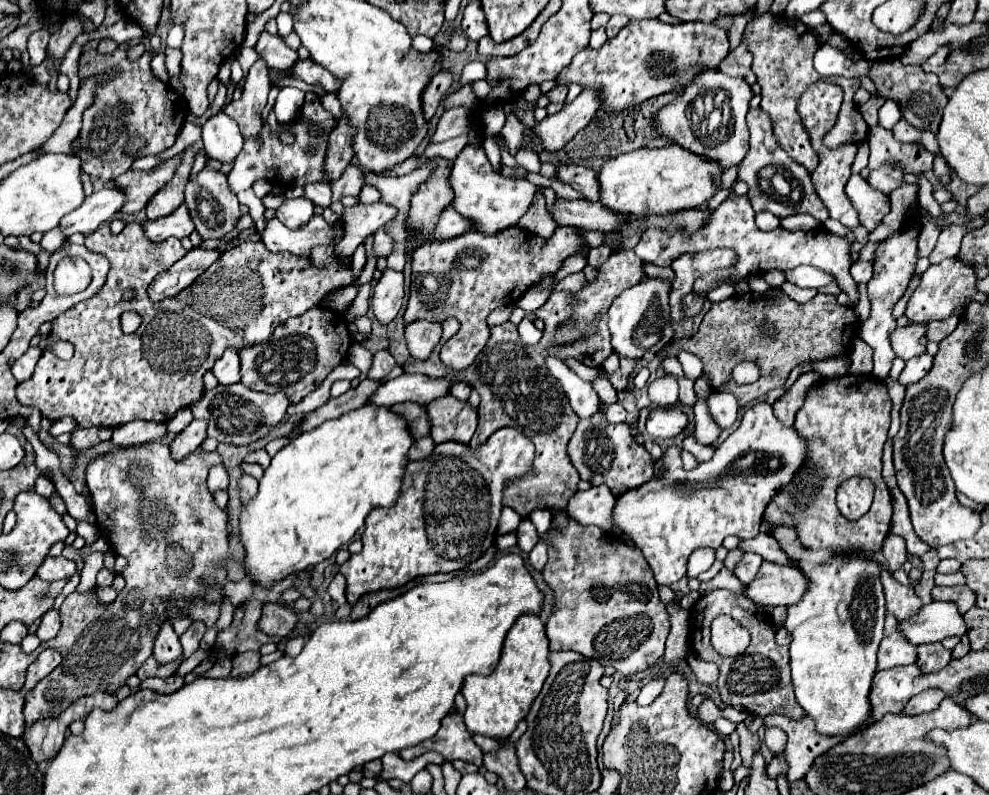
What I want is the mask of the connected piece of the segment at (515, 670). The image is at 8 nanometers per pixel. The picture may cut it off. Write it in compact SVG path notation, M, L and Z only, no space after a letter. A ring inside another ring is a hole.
M521 616L517 624L509 630L501 662L491 676L467 676L461 694L467 700L465 726L471 734L489 736L495 740L507 740L517 724L527 716L533 700L539 696L545 678L549 676L549 642L545 636L545 626L537 616Z

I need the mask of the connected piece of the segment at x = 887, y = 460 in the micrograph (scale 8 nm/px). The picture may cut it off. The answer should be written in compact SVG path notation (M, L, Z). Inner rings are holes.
M888 438L883 447L883 480L893 490L897 488L896 470L893 463L893 439Z

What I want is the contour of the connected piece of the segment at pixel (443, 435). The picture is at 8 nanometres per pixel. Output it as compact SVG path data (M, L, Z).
M449 394L443 400L433 400L433 404L427 404L427 408L433 420L431 436L437 444L449 440L469 444L479 420L475 406Z

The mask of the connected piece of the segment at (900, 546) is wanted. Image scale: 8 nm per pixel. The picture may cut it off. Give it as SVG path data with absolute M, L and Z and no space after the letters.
M889 532L889 536L885 538L883 542L883 548L881 548L885 560L889 562L889 570L897 570L905 560L907 560L907 546L905 546L905 540L903 536L899 534L893 534Z

